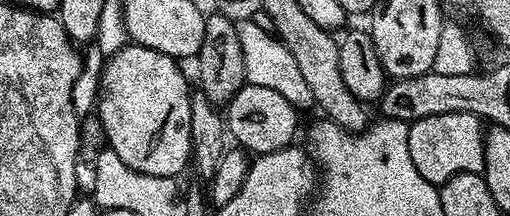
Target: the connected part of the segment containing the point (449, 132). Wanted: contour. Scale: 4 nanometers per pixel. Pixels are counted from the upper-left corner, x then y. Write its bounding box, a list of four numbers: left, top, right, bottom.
[408,112,485,186]

